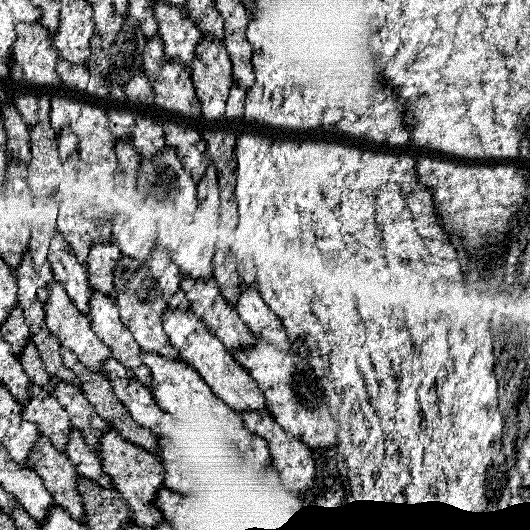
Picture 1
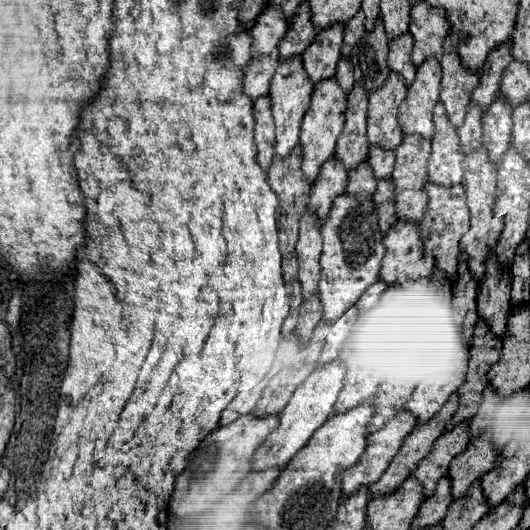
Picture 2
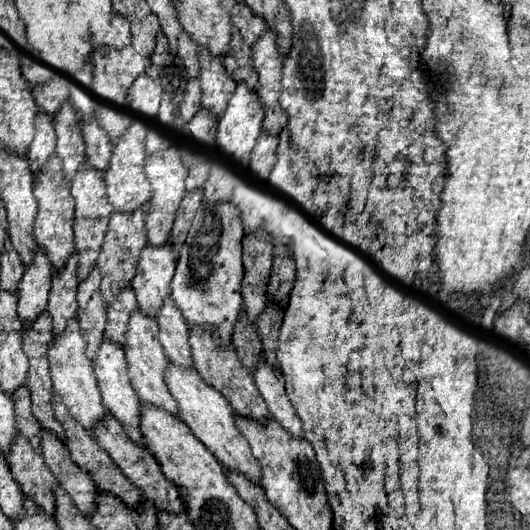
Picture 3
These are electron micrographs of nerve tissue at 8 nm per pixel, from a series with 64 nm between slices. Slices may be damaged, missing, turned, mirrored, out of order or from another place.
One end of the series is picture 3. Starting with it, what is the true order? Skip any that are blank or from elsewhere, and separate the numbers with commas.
3, 2, 1

